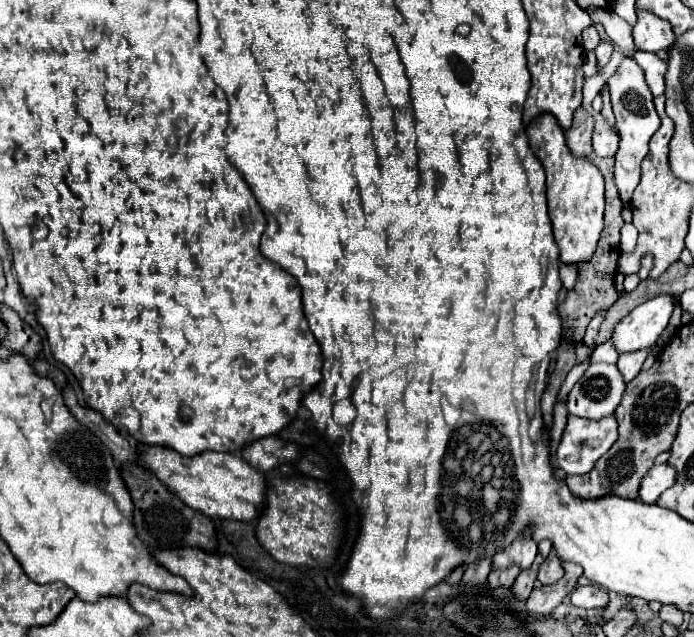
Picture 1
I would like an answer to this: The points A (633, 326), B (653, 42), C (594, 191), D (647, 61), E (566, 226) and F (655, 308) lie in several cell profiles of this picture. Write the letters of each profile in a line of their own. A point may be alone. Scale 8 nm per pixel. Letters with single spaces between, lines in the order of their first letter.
A F
B
C E
D

